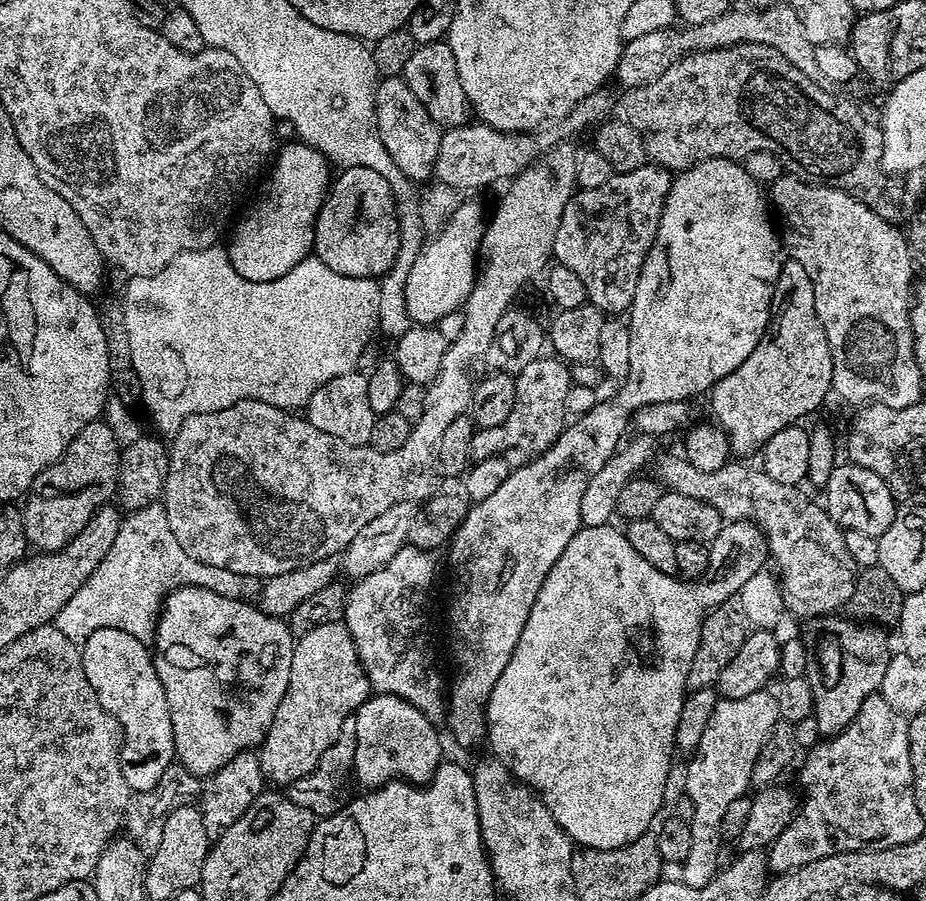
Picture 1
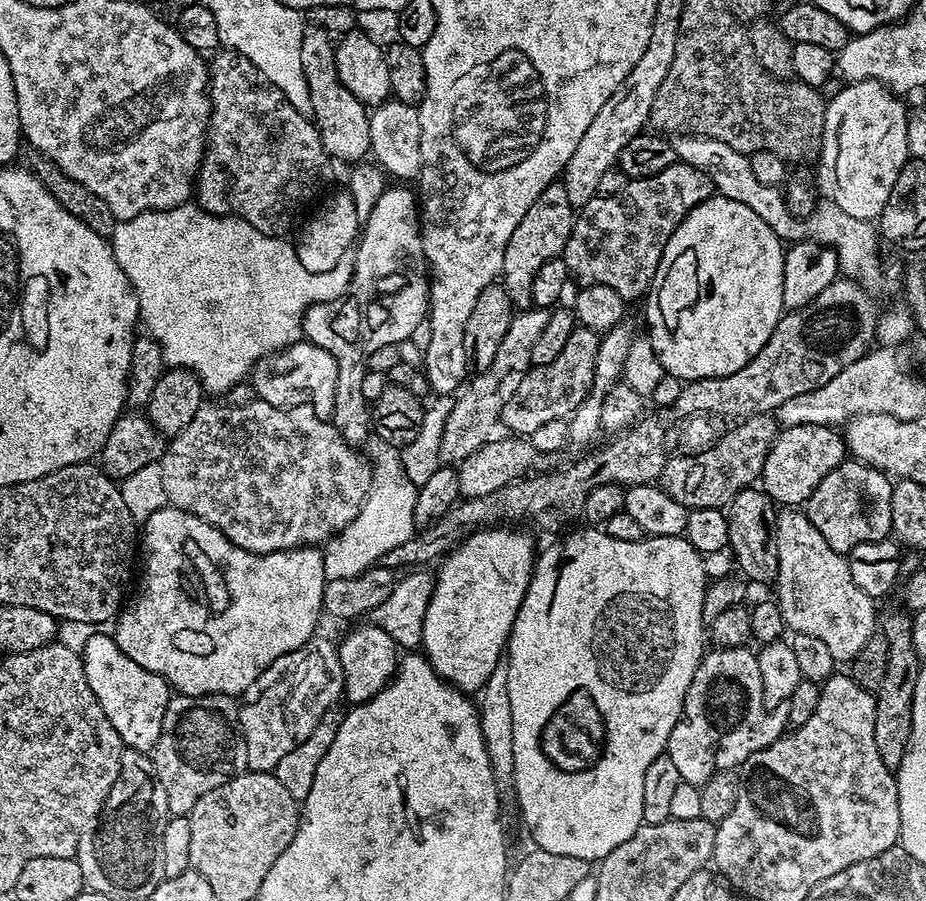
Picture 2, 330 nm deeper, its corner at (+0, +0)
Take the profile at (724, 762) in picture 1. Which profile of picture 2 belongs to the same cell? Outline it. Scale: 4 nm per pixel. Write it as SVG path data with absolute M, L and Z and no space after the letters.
M713 647L705 651L698 670L694 670L694 682L684 699L684 712L674 726L668 739L666 752L678 766L681 781L697 786L704 785L716 771L739 769L741 764L758 750L768 748L785 735L788 728L787 703L768 709L762 692L762 672L759 670L759 658L751 647L722 648Z

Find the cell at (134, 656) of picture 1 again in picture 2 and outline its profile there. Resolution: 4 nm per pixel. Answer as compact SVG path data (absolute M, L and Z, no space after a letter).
M93 634L84 644L82 659L86 670L86 682L92 681L90 668L94 670L96 678L104 676L104 684L106 686L112 684L112 692L120 692L122 706L136 708L138 722L146 724L146 744L149 744L151 748L154 747L158 742L158 734L162 734L162 718L166 714L166 706L170 699L168 681L157 672L151 672L142 666L138 666L138 662L134 662L134 658L130 658L125 654L111 635L100 636L100 634Z

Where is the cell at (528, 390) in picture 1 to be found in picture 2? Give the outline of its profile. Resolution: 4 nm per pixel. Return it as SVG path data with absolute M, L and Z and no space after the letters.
M577 326L570 334L570 339L566 341L566 347L562 349L562 354L558 354L558 358L554 358L554 362L530 367L525 378L519 383L518 390L514 391L510 400L506 402L499 423L503 427L508 427L509 433L528 438L531 437L532 432L541 429L546 422L570 417L592 388L595 374L595 356L598 354L601 337L599 332Z

